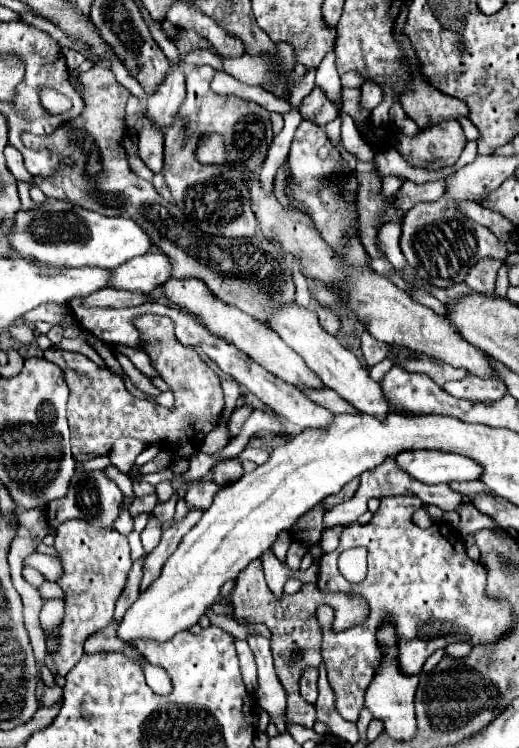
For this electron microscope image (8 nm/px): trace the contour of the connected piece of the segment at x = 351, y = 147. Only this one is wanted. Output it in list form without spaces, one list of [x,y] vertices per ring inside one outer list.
[[[343,114],[343,146],[345,150],[349,150],[351,154],[357,156],[357,160],[371,160],[373,158],[373,148],[359,136],[359,130],[355,126],[355,122]]]

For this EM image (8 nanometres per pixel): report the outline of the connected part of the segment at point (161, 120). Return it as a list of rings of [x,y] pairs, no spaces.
[[[173,66],[165,82],[157,88],[155,96],[147,98],[147,114],[159,126],[167,128],[185,98],[185,68]]]

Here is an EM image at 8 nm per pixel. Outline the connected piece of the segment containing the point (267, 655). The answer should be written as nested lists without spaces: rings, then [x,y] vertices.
[[[249,636],[251,652],[255,654],[257,662],[257,676],[259,676],[259,690],[255,692],[261,708],[267,710],[271,722],[285,732],[285,708],[287,708],[287,694],[283,684],[279,684],[279,678],[273,668],[273,656],[269,640],[263,636]]]

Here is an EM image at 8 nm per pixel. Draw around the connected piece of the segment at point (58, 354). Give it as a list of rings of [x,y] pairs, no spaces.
[[[153,316],[153,334],[145,336],[143,350],[151,356],[161,378],[171,386],[175,394],[175,406],[161,408],[153,404],[145,404],[145,400],[135,398],[123,386],[123,380],[107,368],[99,368],[91,360],[83,360],[83,354],[65,352],[57,348],[47,348],[43,358],[55,362],[67,380],[71,390],[67,402],[67,420],[71,428],[71,446],[73,456],[83,454],[109,454],[113,442],[121,436],[133,436],[145,440],[149,444],[163,442],[175,448],[179,442],[179,434],[189,428],[193,422],[209,422],[217,424],[223,410],[223,390],[219,376],[211,370],[211,366],[195,352],[195,348],[187,348],[175,340],[173,322],[167,316]]]

